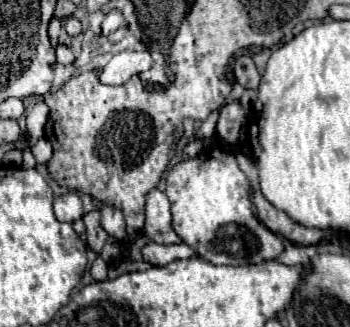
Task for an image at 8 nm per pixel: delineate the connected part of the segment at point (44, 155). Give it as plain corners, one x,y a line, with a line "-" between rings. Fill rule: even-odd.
42,137
35,146
31,148
31,152
38,164
44,164
52,158
53,148
49,140
46,137

